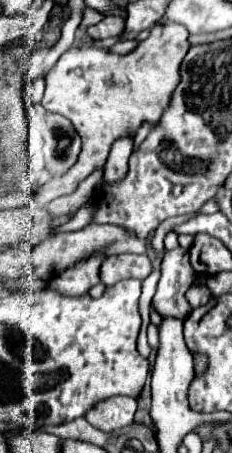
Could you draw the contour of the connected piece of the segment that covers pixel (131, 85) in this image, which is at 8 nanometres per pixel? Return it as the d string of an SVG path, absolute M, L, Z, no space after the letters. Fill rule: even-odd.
M180 24L154 26L150 36L130 54L112 54L110 48L92 48L94 40L90 36L80 36L78 44L80 48L64 52L46 76L42 106L48 112L62 114L74 124L82 138L82 152L78 164L68 174L50 180L38 190L36 200L42 204L74 192L94 170L104 168L110 148L118 138L134 136L144 122L152 128L160 122L180 82L182 58L190 50L188 30ZM110 80L114 80L112 86Z

